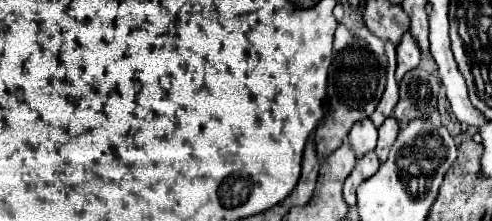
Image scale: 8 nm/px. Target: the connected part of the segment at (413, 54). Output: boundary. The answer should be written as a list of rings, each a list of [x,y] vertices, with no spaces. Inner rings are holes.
[[[407,32],[401,40],[401,44],[397,46],[397,80],[401,80],[409,70],[417,68],[421,60],[421,52],[415,44],[415,40],[411,38],[411,34]]]

